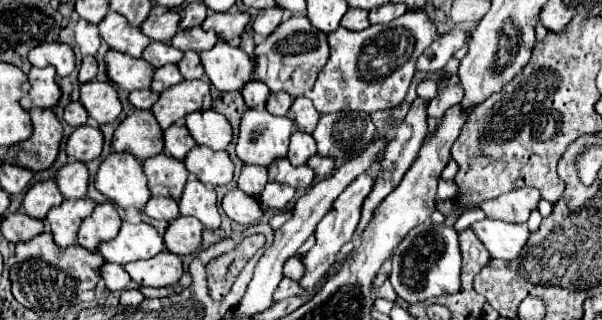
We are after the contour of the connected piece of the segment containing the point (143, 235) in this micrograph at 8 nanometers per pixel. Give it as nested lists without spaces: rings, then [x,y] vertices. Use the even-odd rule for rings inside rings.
[[[124,222],[120,234],[114,240],[100,244],[100,254],[104,256],[104,260],[122,266],[128,262],[152,258],[164,250],[166,246],[162,236],[152,224],[146,222],[138,222],[138,224]]]

